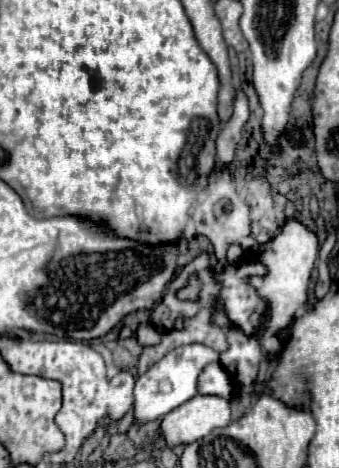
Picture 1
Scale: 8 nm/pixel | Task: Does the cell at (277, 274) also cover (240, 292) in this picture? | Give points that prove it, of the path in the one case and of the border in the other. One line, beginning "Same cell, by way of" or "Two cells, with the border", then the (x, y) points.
Two cells, with the border (267, 310), (265, 302), (260, 297), (257, 297), (256, 290), (247, 283), (248, 276), (264, 276), (267, 272), (264, 265), (256, 263)

